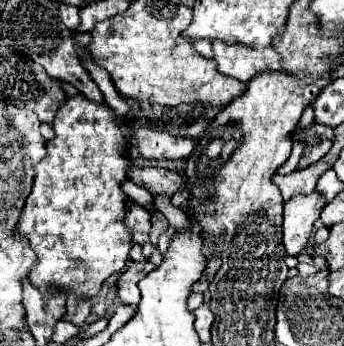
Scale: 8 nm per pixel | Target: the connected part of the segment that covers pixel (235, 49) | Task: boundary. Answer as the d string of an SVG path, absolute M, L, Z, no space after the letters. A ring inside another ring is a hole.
M213 39L213 59L217 61L217 67L223 75L235 77L239 81L249 81L259 71L265 69L277 69L281 71L281 61L277 57L277 51L271 47L265 49L249 49L241 43L227 43Z

